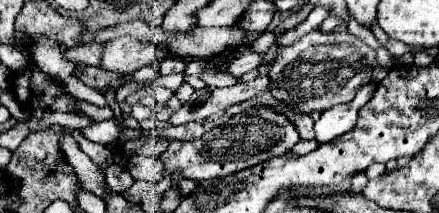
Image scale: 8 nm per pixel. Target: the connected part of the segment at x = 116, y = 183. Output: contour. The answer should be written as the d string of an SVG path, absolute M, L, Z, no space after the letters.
M113 163L105 170L105 175L106 182L110 189L118 194L122 194L131 187L134 179L126 169L114 168L119 166L120 165Z

